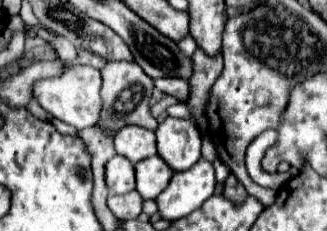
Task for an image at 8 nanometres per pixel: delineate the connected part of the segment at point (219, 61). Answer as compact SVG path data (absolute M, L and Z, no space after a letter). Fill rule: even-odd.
M197 48L193 54L193 60L195 60L195 76L191 76L191 80L189 80L191 98L187 104L193 110L195 118L199 120L199 126L203 130L207 130L207 118L203 114L203 108L205 108L205 102L209 96L209 88L213 86L213 82L217 80L217 76L223 70L223 56L221 56L221 52L215 56L209 56L209 54L205 56L201 52L201 48Z

